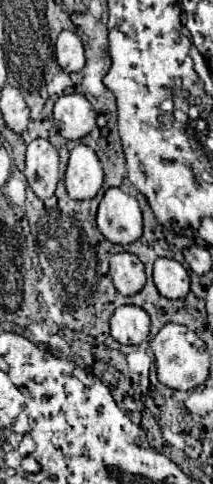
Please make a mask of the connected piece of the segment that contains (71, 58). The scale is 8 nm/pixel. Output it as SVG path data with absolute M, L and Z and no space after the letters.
M60 32L56 42L56 62L68 74L80 72L84 68L84 46L74 32Z

